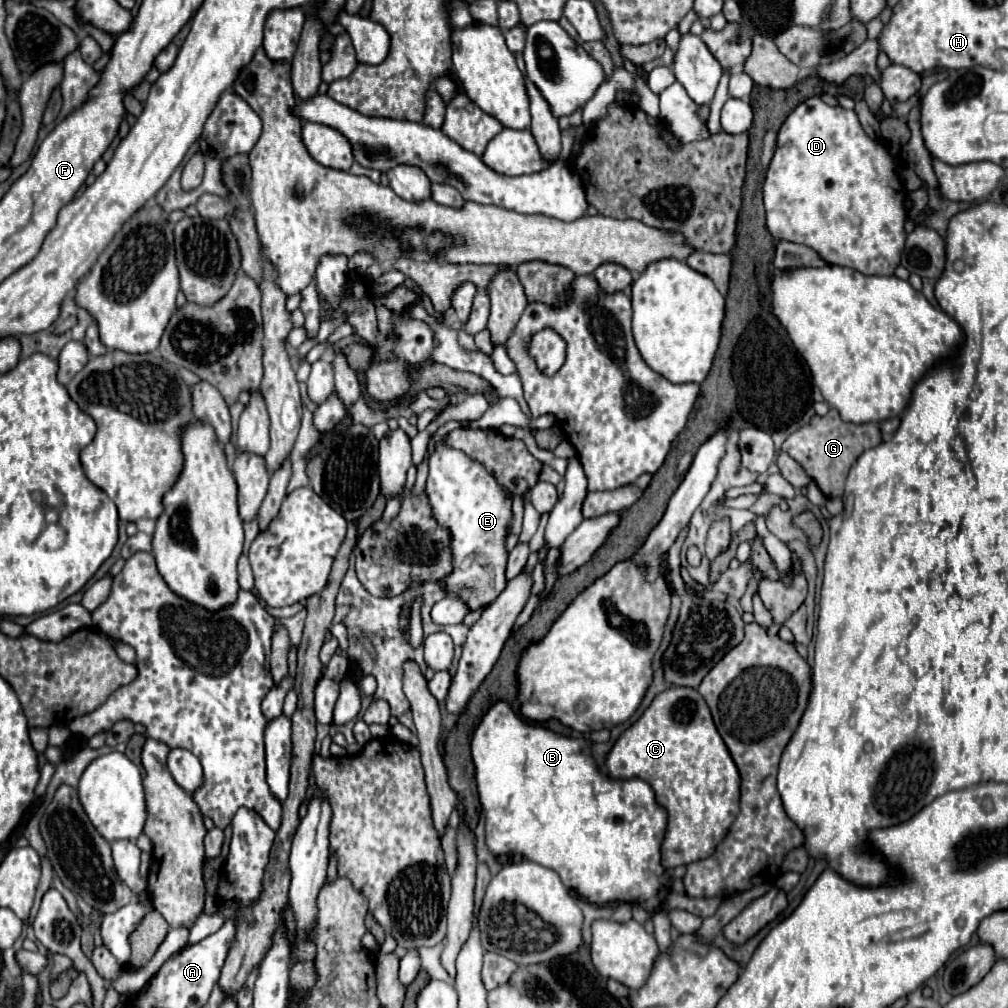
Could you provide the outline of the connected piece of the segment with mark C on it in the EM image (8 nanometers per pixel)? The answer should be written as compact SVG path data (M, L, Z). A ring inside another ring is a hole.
M671 687L661 691L649 709L617 739L605 765L615 779L639 777L647 781L655 789L659 805L667 809L669 827L661 845L661 863L667 869L711 857L739 813L739 771L713 725L705 699L693 687Z

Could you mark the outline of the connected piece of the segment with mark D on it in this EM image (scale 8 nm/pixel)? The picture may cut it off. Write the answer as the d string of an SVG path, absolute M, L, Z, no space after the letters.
M811 97L811 99L807 99L807 101L803 101L787 119L785 119L785 123L783 123L783 127L781 127L781 131L779 131L779 137L777 137L777 149L775 149L775 155L773 155L773 159L771 159L771 165L769 165L769 171L766 171L765 177L765 185L763 185L763 199L765 199L765 218L766 218L766 226L769 231L771 231L771 235L775 237L775 239L785 239L785 241L791 241L791 243L801 243L801 245L807 245L807 247L811 247L813 251L817 251L817 255L825 261L825 263L829 263L829 265L843 265L843 267L851 267L851 269L855 269L855 271L859 271L859 273L863 273L863 275L893 275L895 273L895 269L897 269L897 265L899 265L899 261L901 261L901 251L903 251L903 247L905 247L905 239L907 239L907 233L905 233L905 219L907 219L907 207L905 207L905 189L903 189L903 183L901 183L901 179L899 179L899 175L897 175L897 167L899 167L899 159L897 157L893 157L891 153L889 153L889 149L887 147L883 147L879 141L875 141L875 139L871 139L865 131L863 131L863 127L861 127L861 123L859 123L859 119L857 119L857 115L855 115L855 111L847 111L847 109L843 109L843 107L839 107L839 105L835 105L835 107L831 107L831 105L827 105L827 103L823 103L819 97Z

